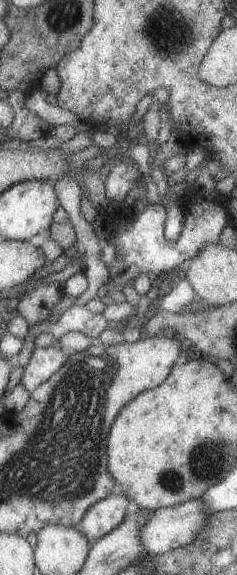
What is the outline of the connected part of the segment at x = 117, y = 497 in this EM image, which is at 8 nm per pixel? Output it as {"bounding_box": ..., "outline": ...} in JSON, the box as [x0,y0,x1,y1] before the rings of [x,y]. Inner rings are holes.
{"bounding_box":[77,490,129,539],"outline":[[[120,490],[111,492],[101,501],[97,501],[85,515],[81,517],[77,529],[86,537],[101,539],[113,531],[123,519],[129,499]]]}

